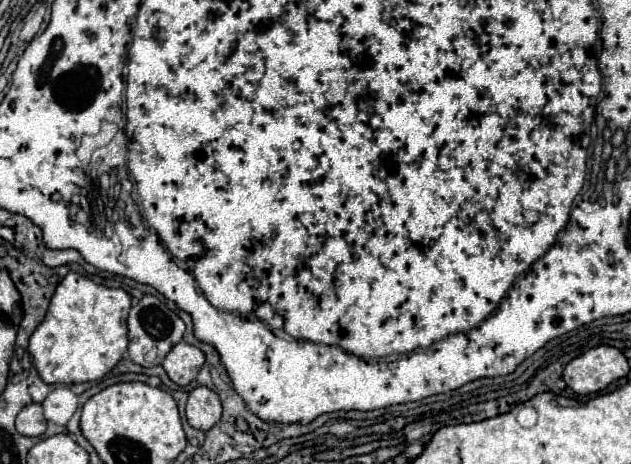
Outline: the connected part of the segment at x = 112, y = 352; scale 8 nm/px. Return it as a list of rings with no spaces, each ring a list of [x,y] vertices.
[[[70,272],[56,288],[44,322],[30,336],[28,352],[38,376],[46,384],[92,382],[108,374],[128,348],[126,318],[130,296],[122,288],[98,286]]]

